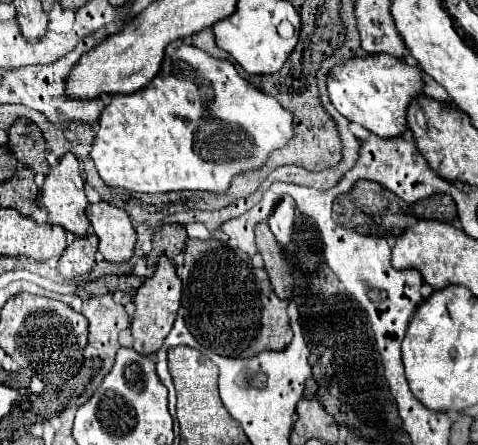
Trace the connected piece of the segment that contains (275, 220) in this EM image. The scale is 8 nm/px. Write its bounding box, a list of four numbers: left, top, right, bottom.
[267,195,295,245]

